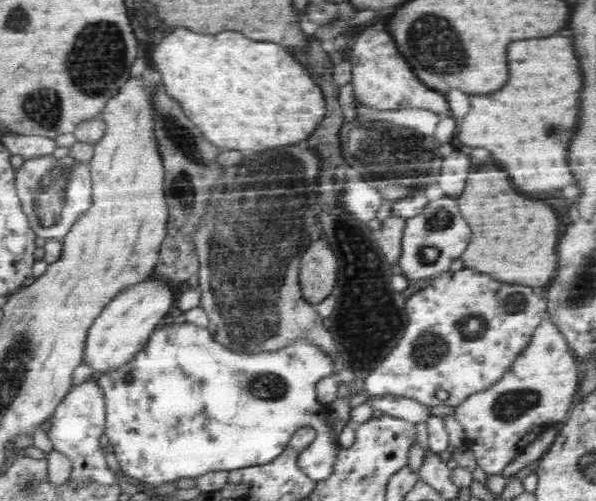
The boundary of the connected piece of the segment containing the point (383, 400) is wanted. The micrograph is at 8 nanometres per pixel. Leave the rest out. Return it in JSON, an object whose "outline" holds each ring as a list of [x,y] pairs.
{"outline":[[[398,394],[369,396],[364,405],[370,410],[377,409],[377,411],[382,411],[391,417],[398,417],[410,422],[426,422],[432,417],[432,406],[423,405],[421,402],[401,397]]]}

